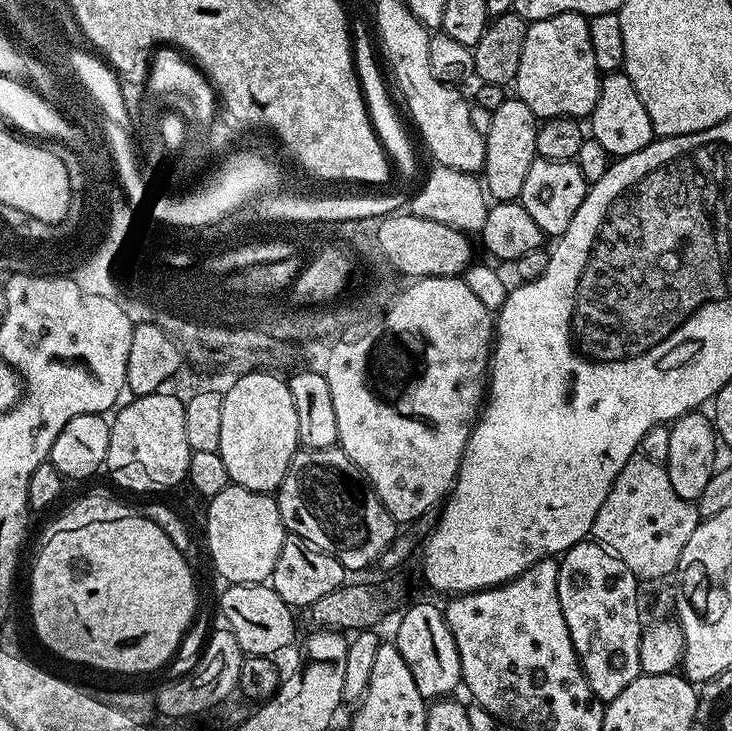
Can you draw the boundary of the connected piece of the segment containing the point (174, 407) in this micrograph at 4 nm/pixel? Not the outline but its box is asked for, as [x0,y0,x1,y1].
[106,390,193,492]

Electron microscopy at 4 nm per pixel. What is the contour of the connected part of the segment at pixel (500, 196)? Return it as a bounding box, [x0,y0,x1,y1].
[482,98,538,201]

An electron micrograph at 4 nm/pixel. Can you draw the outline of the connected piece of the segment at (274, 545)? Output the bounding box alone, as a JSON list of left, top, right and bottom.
[208,486,286,584]

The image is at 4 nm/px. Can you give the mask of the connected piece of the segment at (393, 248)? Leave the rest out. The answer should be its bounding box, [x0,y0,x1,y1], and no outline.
[380,214,473,278]

